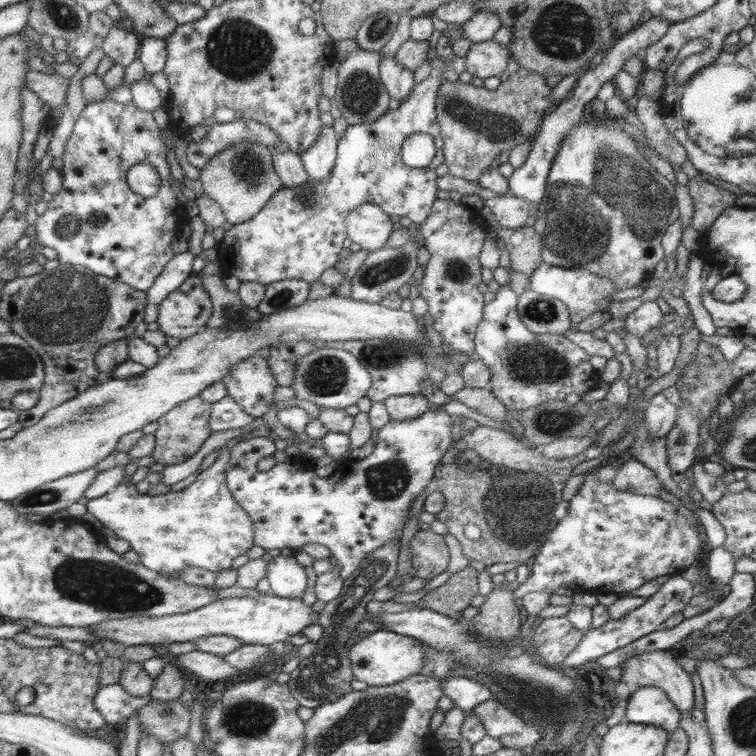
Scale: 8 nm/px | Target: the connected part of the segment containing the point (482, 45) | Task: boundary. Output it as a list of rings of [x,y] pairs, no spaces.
[[[493,39],[475,42],[465,53],[465,71],[481,80],[499,76],[507,66],[509,55],[504,45]]]

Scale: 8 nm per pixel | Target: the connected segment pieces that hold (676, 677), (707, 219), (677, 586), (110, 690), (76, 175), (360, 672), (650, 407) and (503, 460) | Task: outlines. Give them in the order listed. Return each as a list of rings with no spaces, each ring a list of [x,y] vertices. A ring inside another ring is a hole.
[[[652,650],[639,654],[639,656],[631,656],[620,665],[621,677],[619,682],[625,683],[627,686],[641,687],[653,686],[660,688],[667,698],[677,707],[679,712],[691,711],[694,708],[694,690],[690,681],[690,674],[685,672],[677,660],[671,656],[669,650]]]
[[[696,179],[688,180],[689,198],[693,204],[692,223],[690,227],[702,231],[719,216],[719,213],[728,207],[734,207],[734,194],[723,190],[715,184]]]
[[[680,574],[669,575],[667,581],[657,587],[649,598],[646,598],[645,604],[641,604],[639,608],[621,616],[619,620],[607,620],[600,628],[588,629],[579,641],[579,644],[571,650],[567,657],[563,659],[561,665],[576,668],[585,662],[591,662],[607,654],[616,648],[625,646],[660,628],[667,617],[671,617],[677,613],[681,613],[689,600],[694,596],[693,585],[689,581],[683,579]]]
[[[119,684],[100,685],[92,698],[95,710],[103,716],[109,724],[126,722],[134,710],[146,705],[151,700],[150,695],[131,696]]]
[[[103,99],[87,102],[82,108],[62,153],[61,190],[53,194],[53,200],[48,202],[46,210],[35,221],[38,241],[55,250],[60,265],[84,267],[95,275],[121,281],[135,290],[145,292],[173,258],[169,246],[173,238],[180,237],[185,213],[177,202],[177,194],[171,188],[173,178],[165,160],[166,147],[160,138],[160,131],[152,114],[139,110],[131,102],[123,104]],[[139,163],[151,164],[157,170],[157,195],[143,198],[127,187],[127,170]]]
[[[384,629],[367,634],[366,637],[345,649],[353,679],[364,682],[368,687],[389,686],[401,682],[411,675],[419,674],[423,667],[424,650],[419,641],[411,636],[403,636]]]
[[[662,393],[649,399],[643,412],[646,427],[650,432],[650,439],[664,437],[674,425],[677,416],[676,406],[669,404]]]
[[[478,425],[472,430],[463,432],[455,442],[449,445],[449,448],[443,453],[439,461],[438,469],[434,471],[435,488],[444,496],[443,508],[435,515],[435,518],[446,526],[447,533],[452,534],[456,538],[462,548],[463,556],[467,559],[478,560],[485,567],[497,562],[518,562],[518,564],[523,564],[538,551],[538,548],[548,536],[548,532],[556,525],[557,520],[553,517],[552,512],[555,505],[561,502],[561,488],[563,488],[565,481],[569,478],[573,467],[586,459],[583,453],[573,455],[571,458],[545,458],[537,448],[524,447],[515,437],[501,429]]]

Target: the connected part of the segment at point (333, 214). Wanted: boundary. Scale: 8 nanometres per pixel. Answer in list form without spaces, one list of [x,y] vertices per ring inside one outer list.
[[[442,70],[432,71],[420,83],[414,84],[409,94],[398,104],[396,109],[388,109],[383,116],[373,122],[347,126],[345,134],[336,143],[336,160],[329,176],[323,182],[311,182],[297,188],[279,188],[255,216],[245,222],[234,224],[224,230],[220,240],[219,271],[222,276],[235,276],[241,283],[258,282],[271,284],[279,279],[301,279],[305,282],[317,281],[321,273],[333,267],[337,255],[343,249],[341,243],[346,238],[346,216],[361,204],[374,203],[388,215],[406,216],[415,225],[421,224],[429,214],[431,205],[436,200],[435,169],[444,163],[442,149],[436,149],[431,163],[426,168],[411,169],[401,160],[401,144],[409,135],[423,133],[439,135],[439,124],[435,115],[435,95],[439,83],[445,79]]]

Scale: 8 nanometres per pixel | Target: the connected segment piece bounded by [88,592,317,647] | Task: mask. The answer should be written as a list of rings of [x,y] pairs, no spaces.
[[[261,594],[257,598],[223,598],[213,601],[205,607],[193,610],[184,614],[166,615],[163,617],[133,616],[133,618],[123,618],[121,620],[105,620],[97,622],[95,626],[89,626],[89,631],[99,639],[98,645],[102,641],[117,642],[125,645],[161,645],[167,646],[173,643],[181,643],[196,640],[200,637],[212,635],[224,635],[239,640],[242,644],[255,644],[268,646],[274,642],[286,641],[291,636],[301,633],[306,626],[314,624],[317,620],[317,613],[313,612],[312,606],[306,606],[300,599],[285,599],[269,594]]]

